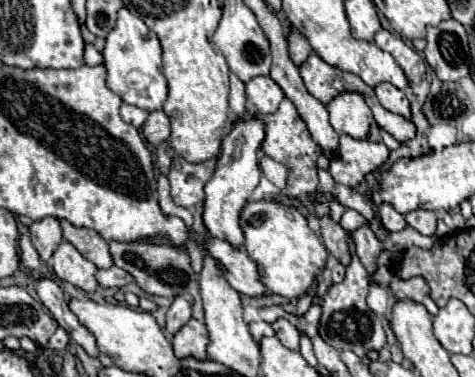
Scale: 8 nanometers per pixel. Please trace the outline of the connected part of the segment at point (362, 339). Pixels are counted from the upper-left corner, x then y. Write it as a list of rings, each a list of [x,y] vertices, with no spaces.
[[[348,239],[350,243],[350,251],[352,251],[352,261],[346,269],[346,277],[342,283],[332,285],[326,295],[322,297],[322,317],[320,317],[320,337],[334,349],[338,351],[352,351],[358,357],[368,355],[370,351],[380,351],[386,345],[386,337],[384,335],[374,335],[374,329],[384,329],[380,319],[374,315],[374,311],[366,305],[366,297],[368,297],[368,289],[370,289],[370,275],[366,271],[366,267],[360,263],[360,259],[356,257],[356,247],[354,241]]]

